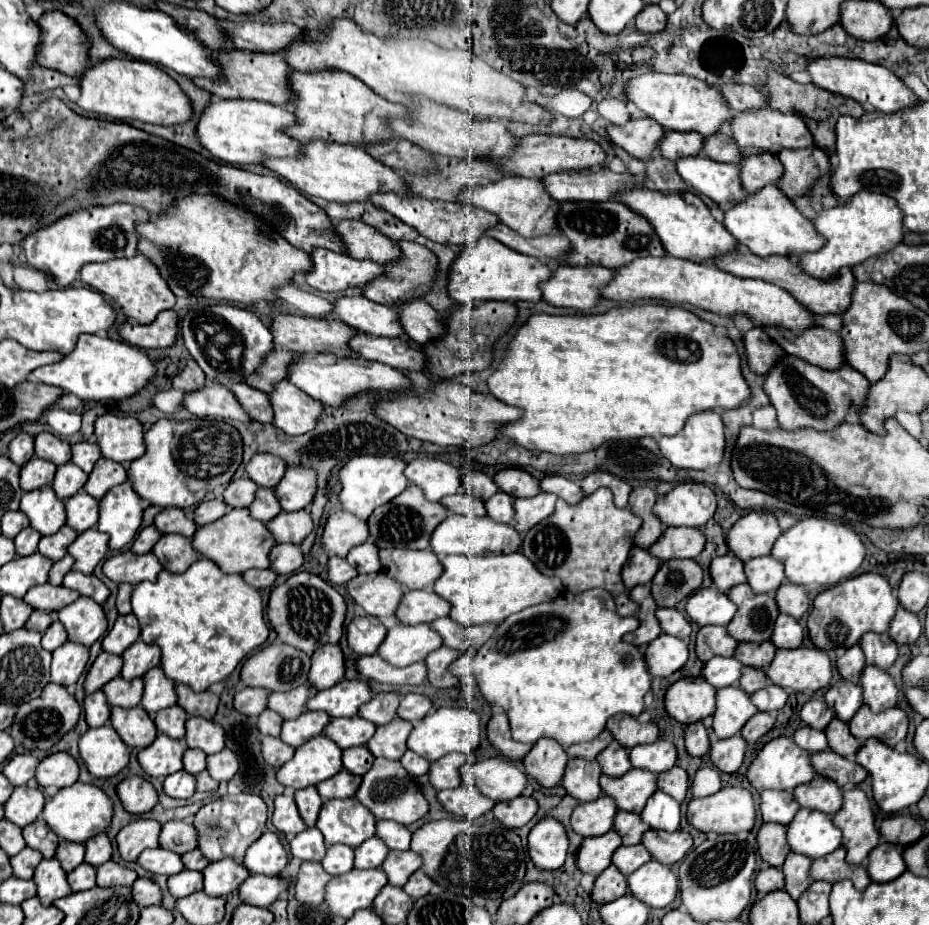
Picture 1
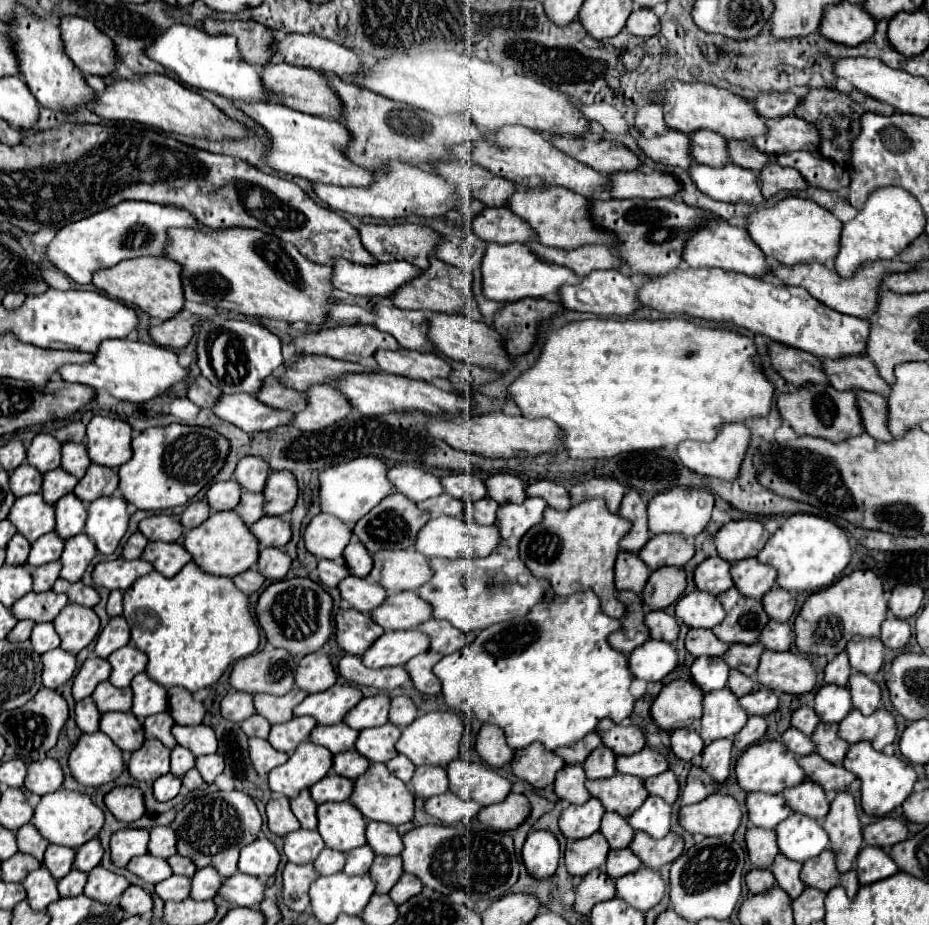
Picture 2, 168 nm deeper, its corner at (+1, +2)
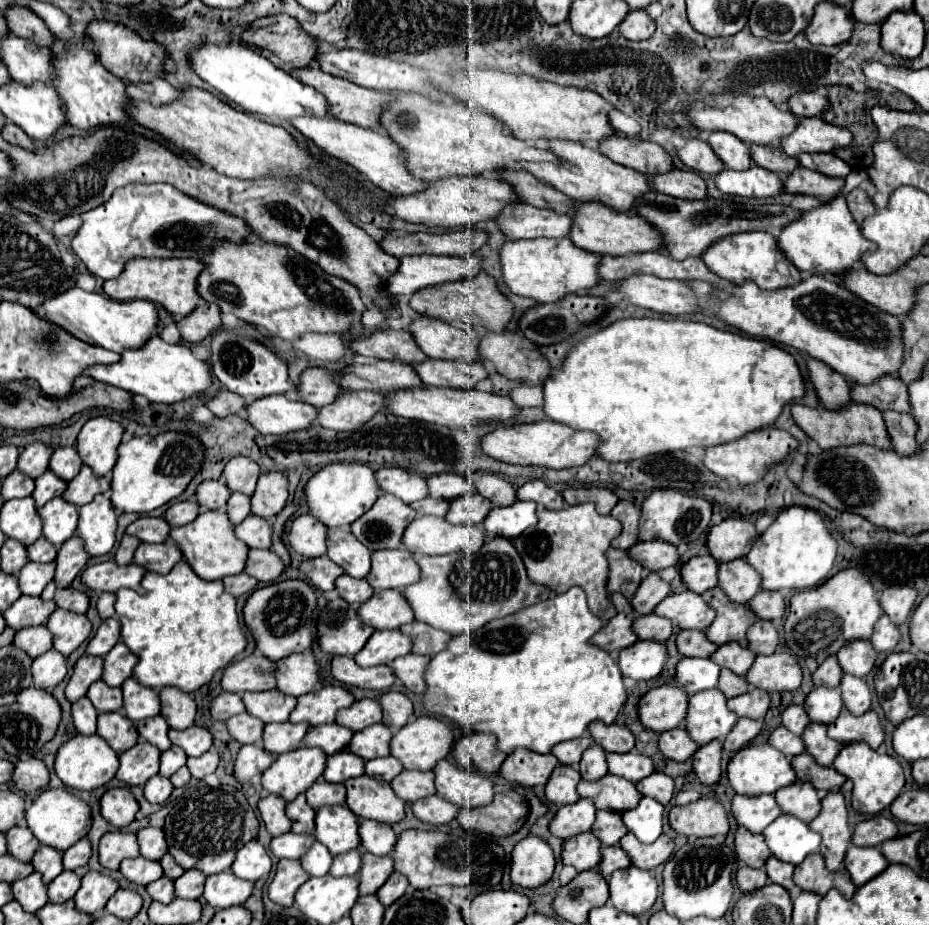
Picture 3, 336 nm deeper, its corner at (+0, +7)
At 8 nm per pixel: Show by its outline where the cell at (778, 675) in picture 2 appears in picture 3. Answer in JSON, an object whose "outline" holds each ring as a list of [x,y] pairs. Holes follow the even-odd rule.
{"outline":[[[776,652],[770,656],[756,656],[752,668],[744,678],[754,688],[766,692],[796,690],[802,682],[802,668],[792,654]]]}

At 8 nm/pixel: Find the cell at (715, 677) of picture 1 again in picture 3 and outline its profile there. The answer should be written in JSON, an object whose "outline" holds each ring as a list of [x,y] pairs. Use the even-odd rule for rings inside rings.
{"outline":[[[682,658],[676,664],[676,684],[686,690],[688,696],[716,688],[720,676],[720,666],[714,664],[710,658]]]}

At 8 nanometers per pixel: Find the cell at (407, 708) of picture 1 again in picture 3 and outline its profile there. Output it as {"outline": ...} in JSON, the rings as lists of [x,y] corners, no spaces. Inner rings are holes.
{"outline":[[[384,692],[378,696],[382,706],[382,724],[388,728],[402,728],[412,718],[412,702],[400,692]]]}

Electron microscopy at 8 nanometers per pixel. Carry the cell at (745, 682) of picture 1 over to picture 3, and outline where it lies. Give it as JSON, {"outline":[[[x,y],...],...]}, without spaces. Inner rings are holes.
{"outline":[[[728,668],[720,670],[720,682],[718,682],[718,690],[726,696],[726,698],[734,698],[740,696],[744,692],[748,692],[748,682],[740,676],[736,676],[734,672],[728,672]]]}

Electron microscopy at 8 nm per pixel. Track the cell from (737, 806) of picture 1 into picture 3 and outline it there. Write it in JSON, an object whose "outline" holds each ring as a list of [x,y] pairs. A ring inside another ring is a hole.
{"outline":[[[700,798],[688,806],[674,806],[668,814],[674,832],[694,838],[728,834],[728,814],[714,798]]]}

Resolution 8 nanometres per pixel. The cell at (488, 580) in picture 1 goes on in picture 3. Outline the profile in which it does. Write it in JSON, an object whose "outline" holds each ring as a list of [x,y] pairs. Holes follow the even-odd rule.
{"outline":[[[496,536],[496,538],[486,540],[478,554],[468,554],[468,592],[466,592],[464,560],[466,560],[464,552],[446,554],[446,556],[422,556],[422,558],[418,558],[418,566],[420,566],[422,576],[416,584],[412,584],[404,590],[404,598],[410,604],[410,608],[414,610],[414,618],[418,622],[426,622],[426,624],[430,624],[438,630],[444,630],[452,636],[458,636],[462,632],[474,632],[480,626],[488,624],[490,620],[504,618],[504,616],[514,614],[514,612],[518,612],[526,606],[538,604],[538,602],[542,602],[550,596],[550,590],[546,586],[536,586],[534,582],[530,582],[530,578],[526,576],[526,568],[520,560],[520,554],[516,552],[516,548],[510,540],[504,540],[504,538]]]}

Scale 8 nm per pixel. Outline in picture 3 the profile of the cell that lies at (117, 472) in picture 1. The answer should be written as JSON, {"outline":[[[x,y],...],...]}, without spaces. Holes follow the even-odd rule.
{"outline":[[[82,466],[78,476],[68,482],[62,498],[74,506],[82,506],[88,504],[96,494],[104,494],[106,490],[110,490],[110,478],[92,476],[92,470],[88,466]]]}

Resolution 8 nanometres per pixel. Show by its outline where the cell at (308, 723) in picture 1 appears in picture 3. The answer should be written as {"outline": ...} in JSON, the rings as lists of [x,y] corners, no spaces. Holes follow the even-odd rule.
{"outline":[[[284,722],[284,724],[266,724],[264,726],[264,734],[262,734],[262,746],[266,752],[278,756],[290,750],[300,748],[302,738],[308,732],[308,724],[300,722],[300,724],[292,724],[292,722]]]}

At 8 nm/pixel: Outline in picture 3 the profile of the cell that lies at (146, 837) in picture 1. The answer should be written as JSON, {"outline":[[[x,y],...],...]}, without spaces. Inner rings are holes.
{"outline":[[[118,830],[118,832],[108,832],[102,836],[98,846],[98,860],[104,868],[118,870],[124,858],[136,858],[136,856],[138,856],[136,834]]]}

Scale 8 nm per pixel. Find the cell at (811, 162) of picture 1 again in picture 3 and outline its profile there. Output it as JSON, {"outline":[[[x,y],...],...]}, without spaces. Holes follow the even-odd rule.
{"outline":[[[800,154],[798,160],[800,160],[800,166],[834,178],[846,178],[852,170],[844,160],[840,160],[834,154]]]}

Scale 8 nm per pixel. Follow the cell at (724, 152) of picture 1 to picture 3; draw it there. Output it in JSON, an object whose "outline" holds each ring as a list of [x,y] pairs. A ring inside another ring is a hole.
{"outline":[[[750,146],[750,152],[752,152],[752,160],[758,166],[782,176],[788,176],[790,172],[794,172],[794,168],[800,166],[798,158],[788,156],[780,146]]]}

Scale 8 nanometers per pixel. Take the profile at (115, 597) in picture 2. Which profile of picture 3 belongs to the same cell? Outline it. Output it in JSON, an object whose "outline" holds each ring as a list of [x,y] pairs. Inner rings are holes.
{"outline":[[[108,592],[100,594],[98,604],[96,604],[96,610],[98,610],[98,616],[100,616],[102,620],[114,616],[114,602],[116,602],[116,596],[114,596],[114,594],[108,594]]]}

